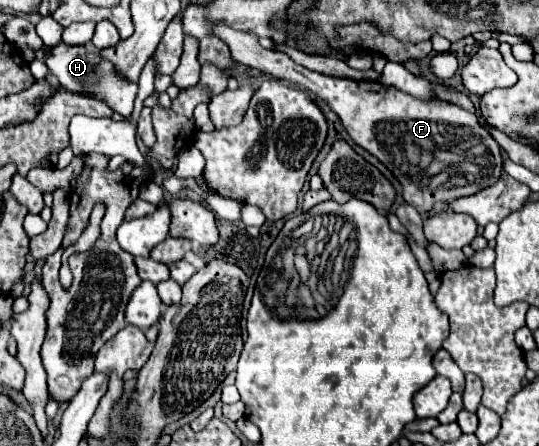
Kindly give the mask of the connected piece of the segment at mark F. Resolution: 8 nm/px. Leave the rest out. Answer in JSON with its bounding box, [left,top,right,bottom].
[213,23,503,215]

